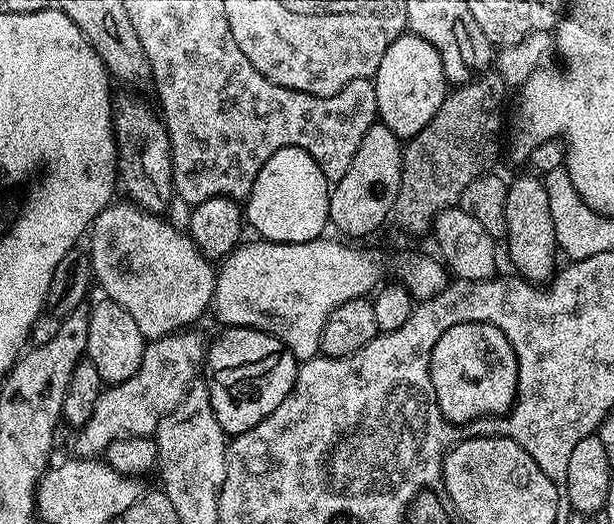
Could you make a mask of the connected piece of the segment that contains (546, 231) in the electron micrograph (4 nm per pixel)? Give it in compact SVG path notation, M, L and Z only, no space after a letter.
M521 175L507 186L507 229L503 240L509 246L509 259L518 276L534 285L545 285L558 270L559 248L555 237L555 221L551 221L551 205L547 202L544 178Z

